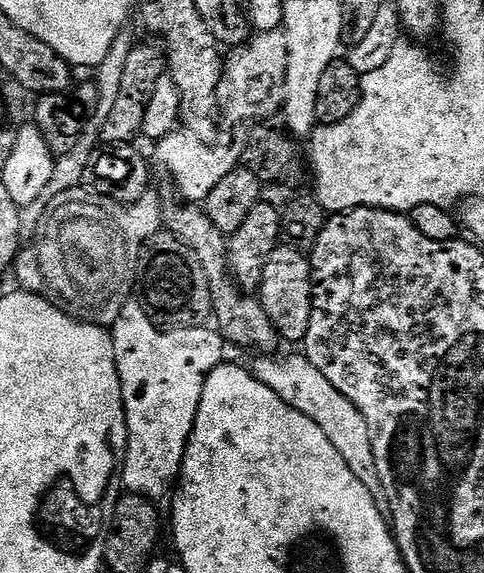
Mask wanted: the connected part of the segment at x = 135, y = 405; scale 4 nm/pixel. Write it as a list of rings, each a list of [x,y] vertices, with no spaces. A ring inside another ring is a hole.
[[[137,301],[127,302],[121,309],[114,327],[110,328],[119,384],[124,395],[122,410],[125,412],[127,426],[125,454],[121,459],[121,479],[123,475],[123,483],[130,494],[141,495],[150,501],[159,501],[157,499],[163,499],[166,495],[168,498],[176,486],[187,442],[193,433],[197,405],[201,401],[207,375],[225,359],[223,336],[218,330],[210,331],[209,328],[210,326],[204,325],[164,329],[149,318]]]

